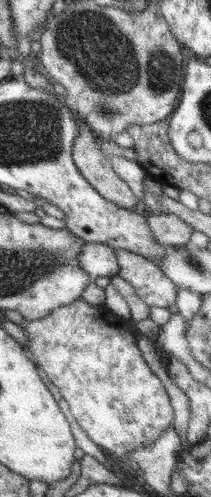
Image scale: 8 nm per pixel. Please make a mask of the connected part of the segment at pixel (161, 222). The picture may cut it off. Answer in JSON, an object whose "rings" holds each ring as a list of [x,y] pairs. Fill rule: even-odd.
{"rings":[[[148,213],[150,227],[157,237],[157,243],[165,247],[190,245],[194,229],[173,213]]]}

